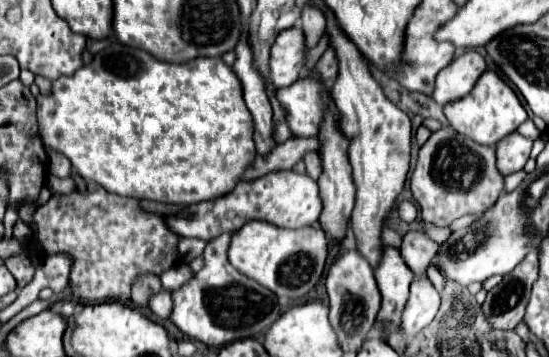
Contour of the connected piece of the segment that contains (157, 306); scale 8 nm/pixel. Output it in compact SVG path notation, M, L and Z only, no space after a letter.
M161 290L159 294L151 296L149 300L149 308L155 316L167 320L169 318L169 310L173 310L173 300L171 300L171 294L167 290Z

